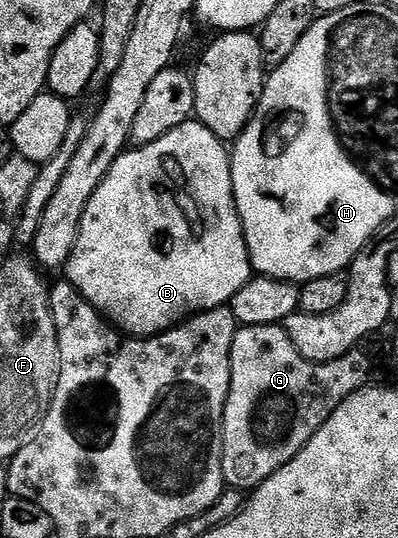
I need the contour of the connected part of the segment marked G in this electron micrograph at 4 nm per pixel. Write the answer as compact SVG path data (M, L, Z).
M283 326L240 327L234 337L230 357L230 393L224 410L222 445L222 473L229 488L251 493L261 487L278 469L286 466L293 457L322 429L322 425L356 391L369 382L368 374L376 363L376 351L361 345L329 363L311 363L294 349Z

